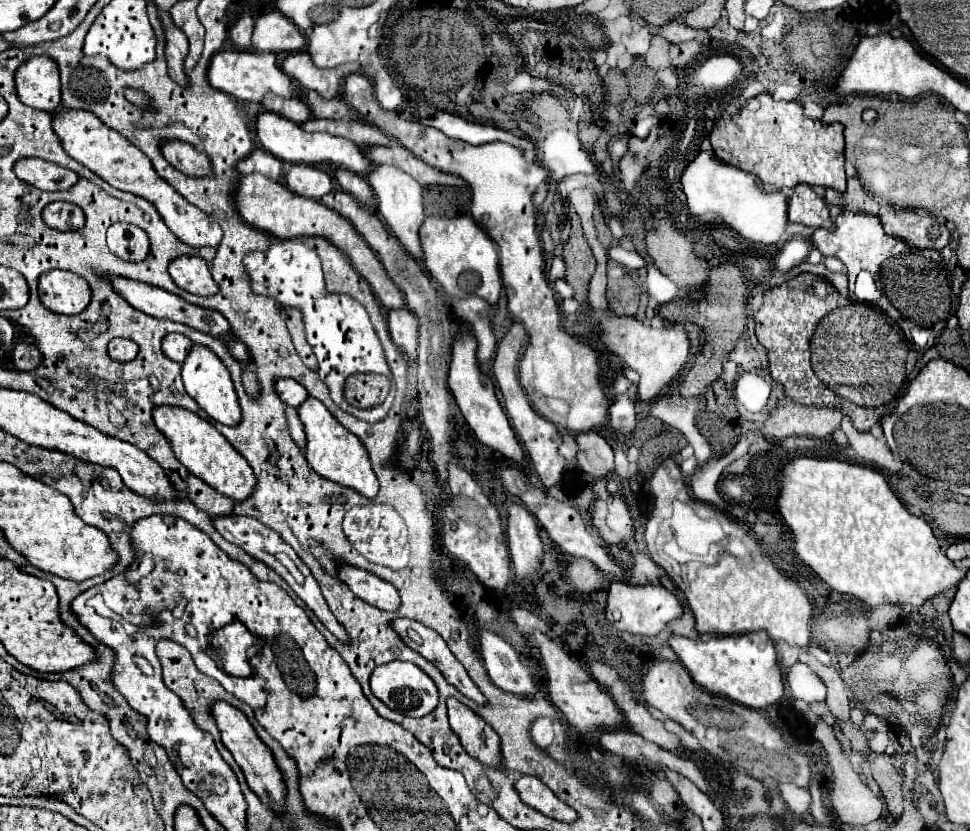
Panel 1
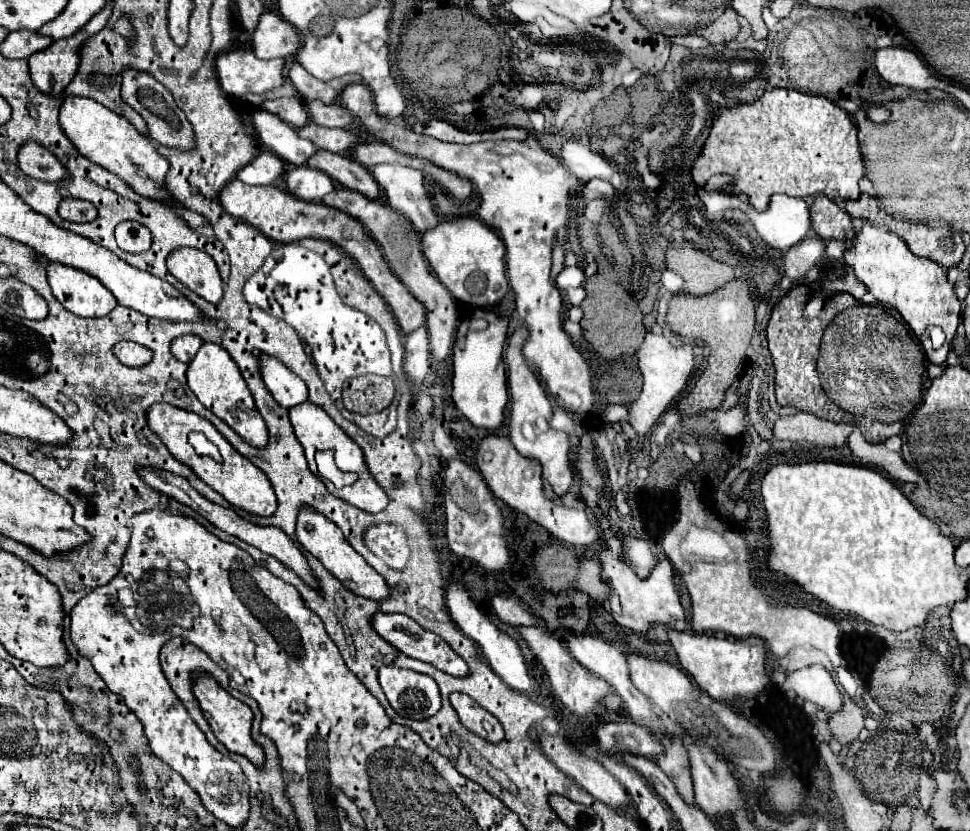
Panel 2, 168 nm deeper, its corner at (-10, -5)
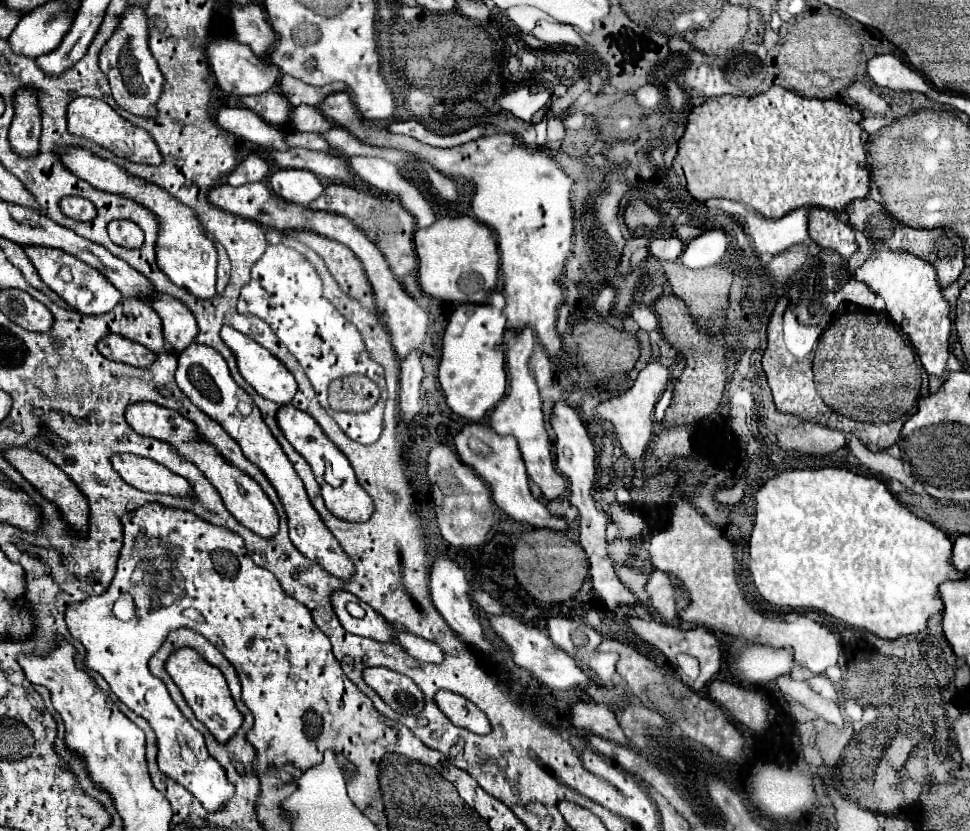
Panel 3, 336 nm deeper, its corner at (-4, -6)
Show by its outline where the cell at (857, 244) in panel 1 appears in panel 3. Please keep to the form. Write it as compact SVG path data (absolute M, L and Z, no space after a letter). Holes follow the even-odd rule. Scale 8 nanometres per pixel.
M880 248L876 250L876 258L868 258L866 264L856 270L856 280L868 284L880 298L884 298L886 312L910 338L926 372L932 376L944 376L946 360L950 356L948 339L952 322L950 306L944 300L936 280L936 270L928 262L908 252L892 252Z

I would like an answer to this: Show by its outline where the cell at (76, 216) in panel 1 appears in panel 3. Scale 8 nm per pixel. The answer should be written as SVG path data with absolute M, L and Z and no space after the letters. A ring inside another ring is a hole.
M78 196L64 198L60 206L62 206L62 212L74 220L92 220L96 216L96 206L86 198L78 198Z

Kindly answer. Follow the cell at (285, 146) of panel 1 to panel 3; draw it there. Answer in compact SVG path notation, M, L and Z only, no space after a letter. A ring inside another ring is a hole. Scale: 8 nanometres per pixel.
M220 108L216 114L216 124L234 136L260 144L264 148L270 150L288 148L284 144L284 136L274 126L260 120L260 116L256 116L256 112L248 108Z

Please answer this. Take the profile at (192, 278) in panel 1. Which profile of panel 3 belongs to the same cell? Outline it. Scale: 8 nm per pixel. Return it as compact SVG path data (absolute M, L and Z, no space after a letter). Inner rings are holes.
M62 146L56 150L60 156L60 162L80 180L92 184L98 190L124 196L128 200L134 200L136 204L148 208L156 220L160 222L158 228L158 240L156 240L156 262L158 268L180 288L188 290L196 298L212 298L214 286L216 286L216 264L218 264L218 252L214 246L214 238L202 228L198 216L194 210L178 202L174 196L170 196L164 188L158 188L156 184L148 184L148 180L142 180L138 176L128 174L124 168L114 164L112 160L104 160L96 154L92 154L86 148L80 146Z

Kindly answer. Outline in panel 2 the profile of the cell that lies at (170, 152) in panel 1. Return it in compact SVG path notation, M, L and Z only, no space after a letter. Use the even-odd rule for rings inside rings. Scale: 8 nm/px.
M126 69L124 75L122 75L122 99L134 109L138 111L144 121L148 123L148 131L150 131L150 137L160 143L160 145L166 145L166 147L172 147L172 149L178 149L178 151L192 151L194 149L194 131L192 131L192 125L190 121L186 119L186 115L182 113L182 109L176 107L174 103L174 97L170 95L170 91L154 81L150 75L146 73L138 73L134 69Z

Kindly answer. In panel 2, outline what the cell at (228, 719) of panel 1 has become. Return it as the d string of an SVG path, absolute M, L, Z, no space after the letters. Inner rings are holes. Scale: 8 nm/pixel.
M196 675L196 681L194 681L194 695L202 707L202 713L206 717L206 721L210 723L216 739L220 743L224 743L224 747L230 751L230 753L238 753L238 755L244 755L248 761L252 761L256 767L264 767L264 761L266 761L266 755L264 755L264 749L254 743L252 735L250 735L250 729L252 729L252 711L246 703L238 701L236 697L232 697L228 691L224 691L210 675Z

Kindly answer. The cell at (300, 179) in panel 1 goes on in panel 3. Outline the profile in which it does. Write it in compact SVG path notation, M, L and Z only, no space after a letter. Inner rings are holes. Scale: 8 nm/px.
M278 170L268 184L280 198L302 206L308 206L324 190L320 180L308 170Z

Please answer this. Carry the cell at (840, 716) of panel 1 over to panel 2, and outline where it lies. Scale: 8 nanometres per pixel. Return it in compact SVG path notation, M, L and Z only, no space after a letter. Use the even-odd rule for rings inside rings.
M844 699L844 705L840 711L832 713L830 717L830 731L832 735L842 743L848 745L858 739L860 731L864 729L864 713L858 709L850 699Z

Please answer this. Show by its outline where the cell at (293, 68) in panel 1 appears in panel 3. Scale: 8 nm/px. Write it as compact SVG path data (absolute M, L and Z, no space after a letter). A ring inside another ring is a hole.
M288 74L282 76L280 80L280 88L282 88L282 94L288 98L288 102L292 106L300 106L300 104L308 104L308 106L318 106L326 96L334 94L334 92L344 92L344 84L340 82L334 82L334 84L328 84L328 86L310 86L310 84L304 84Z

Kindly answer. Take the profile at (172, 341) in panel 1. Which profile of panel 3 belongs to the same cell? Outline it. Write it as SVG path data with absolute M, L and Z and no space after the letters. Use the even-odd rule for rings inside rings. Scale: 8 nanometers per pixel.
M154 292L148 298L148 304L158 312L164 324L164 340L172 346L172 350L178 354L182 352L190 342L194 342L198 334L196 320L186 304L182 304L178 298L162 292Z

